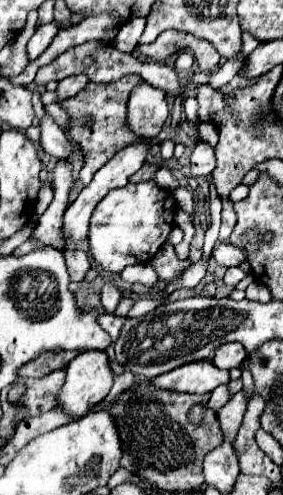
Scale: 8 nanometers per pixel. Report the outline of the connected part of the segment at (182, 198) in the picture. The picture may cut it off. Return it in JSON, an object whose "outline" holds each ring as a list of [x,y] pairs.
{"outline":[[[178,187],[176,191],[172,191],[172,195],[174,195],[174,199],[176,199],[176,203],[194,219],[194,199],[192,199],[192,193],[188,191],[188,189],[182,189],[182,187]]]}

